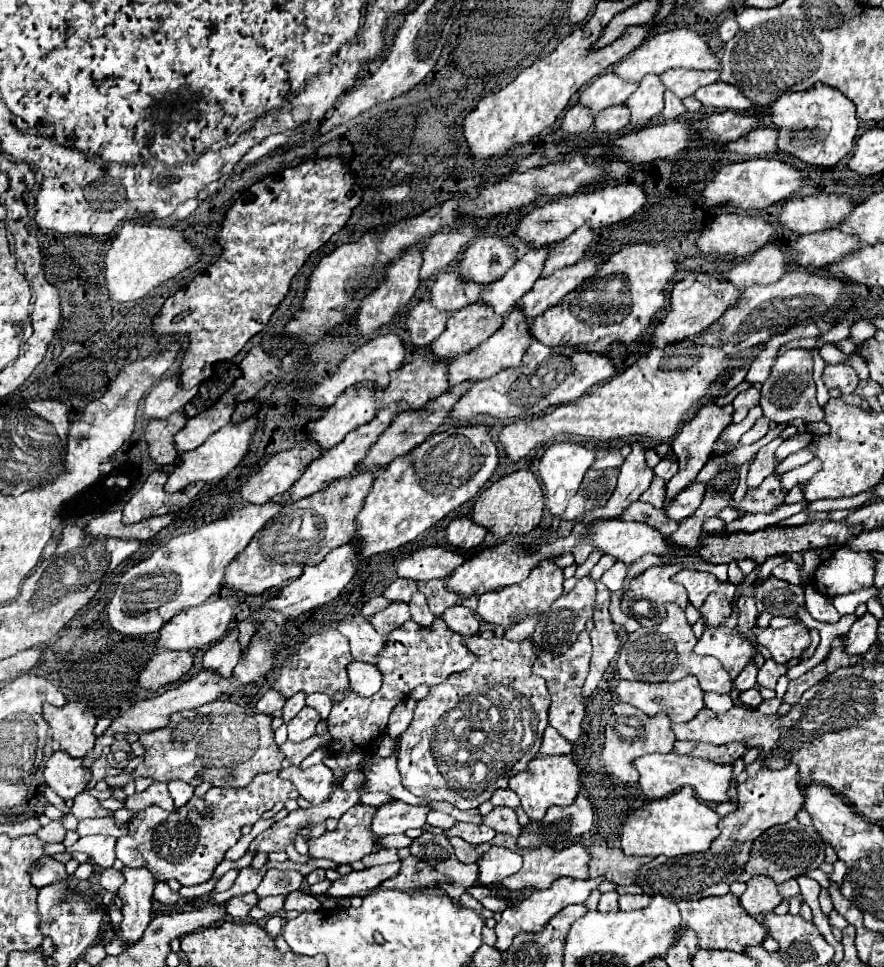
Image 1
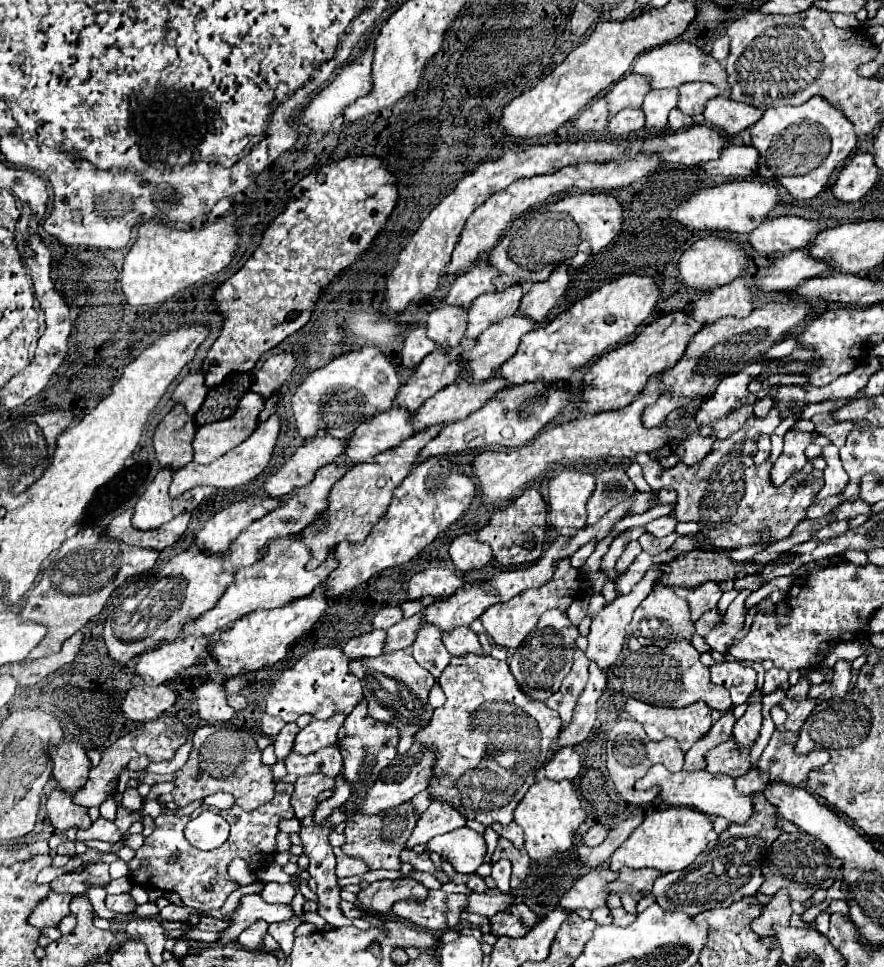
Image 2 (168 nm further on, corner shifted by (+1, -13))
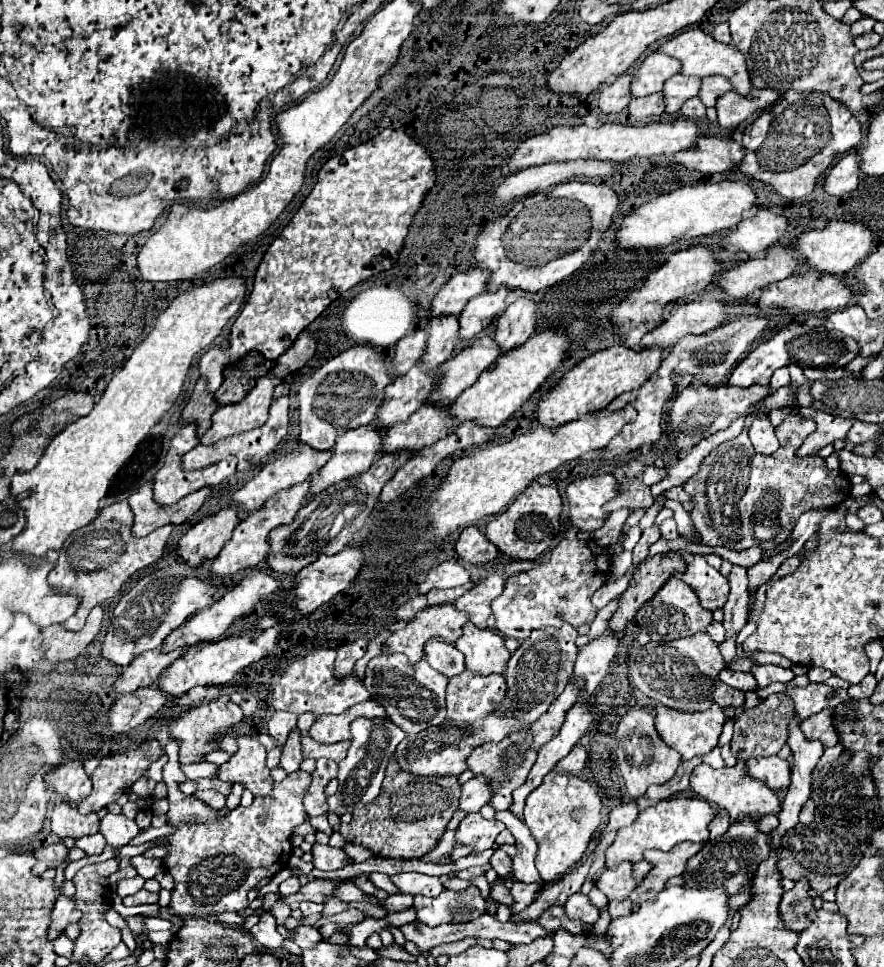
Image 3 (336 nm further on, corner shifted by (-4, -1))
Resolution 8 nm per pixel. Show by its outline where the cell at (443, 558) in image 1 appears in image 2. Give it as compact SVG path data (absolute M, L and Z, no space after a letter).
M429 568L423 572L417 572L409 580L407 598L419 600L423 596L433 596L437 600L451 596L457 588L463 586L463 578L457 576L449 568Z

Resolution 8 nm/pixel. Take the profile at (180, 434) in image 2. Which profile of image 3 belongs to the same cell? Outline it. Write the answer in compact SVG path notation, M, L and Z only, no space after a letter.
M200 378L196 382L196 388L194 388L190 402L182 410L182 424L184 424L184 420L196 422L198 424L198 436L202 436L210 428L212 414L216 412L216 408L218 408L218 402L214 400L214 394L208 390L206 378Z

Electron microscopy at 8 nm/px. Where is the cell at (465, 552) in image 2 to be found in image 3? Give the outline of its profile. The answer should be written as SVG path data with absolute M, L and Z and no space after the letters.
M468 526L460 532L456 552L468 564L486 564L498 556L498 548L484 536L478 526Z

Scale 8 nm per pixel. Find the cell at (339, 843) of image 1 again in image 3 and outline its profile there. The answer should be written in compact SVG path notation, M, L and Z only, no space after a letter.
M390 758L382 792L362 810L352 812L352 822L340 824L340 834L346 842L368 848L382 858L420 858L436 848L446 832L446 826L458 810L462 784L458 776L416 776L404 772L396 758Z

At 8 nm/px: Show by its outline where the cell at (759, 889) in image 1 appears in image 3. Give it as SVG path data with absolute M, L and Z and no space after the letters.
M806 878L798 880L796 886L788 892L784 892L782 902L780 902L780 916L782 922L794 930L794 932L802 932L810 922L808 922L808 914L812 912L812 898L808 894L810 884Z

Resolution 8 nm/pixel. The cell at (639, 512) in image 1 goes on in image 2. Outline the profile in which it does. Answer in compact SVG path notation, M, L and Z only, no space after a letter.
M643 532L641 538L639 538L639 544L641 544L641 548L643 548L645 552L649 552L649 554L661 554L661 552L669 550L677 538L679 538L679 534L669 534L669 536L665 536L665 538L655 538L653 534Z

